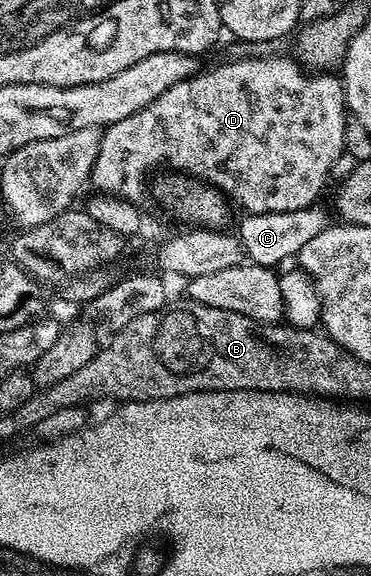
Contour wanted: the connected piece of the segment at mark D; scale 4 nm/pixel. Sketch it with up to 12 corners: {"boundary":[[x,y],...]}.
{"boundary":[[289,58],[202,69],[101,130],[92,189],[156,166],[245,214],[314,205],[345,86]]}

